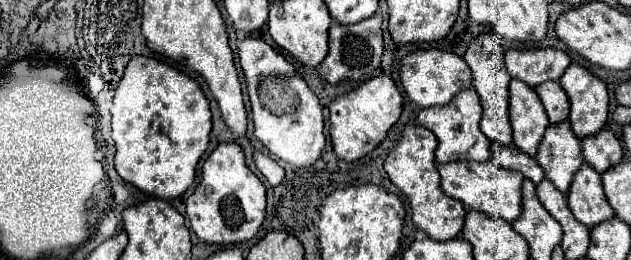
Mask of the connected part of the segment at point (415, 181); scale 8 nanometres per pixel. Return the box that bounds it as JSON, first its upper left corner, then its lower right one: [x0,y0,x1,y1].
[384,125,466,241]

